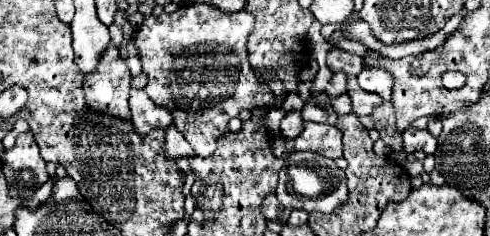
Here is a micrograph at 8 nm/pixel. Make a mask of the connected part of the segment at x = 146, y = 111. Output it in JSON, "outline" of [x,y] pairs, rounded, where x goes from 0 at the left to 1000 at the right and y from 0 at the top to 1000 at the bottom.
{"outline":[[[271,377],[263,453],[267,453],[267,521],[280,572],[300,572],[312,547],[337,547],[349,530],[349,470],[341,453],[324,453],[308,436],[296,386]]]}

